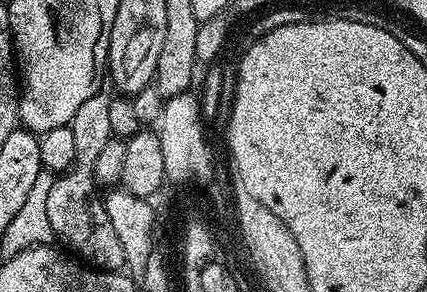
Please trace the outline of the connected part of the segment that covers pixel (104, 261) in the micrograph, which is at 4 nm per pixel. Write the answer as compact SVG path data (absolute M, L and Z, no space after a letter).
M99 92L84 100L72 116L69 126L75 143L75 160L68 170L53 179L46 209L55 237L70 246L81 261L103 271L121 271L125 262L120 238L113 229L103 199L94 194L98 190L94 179L95 161L113 137L109 123L110 98L104 94Z

